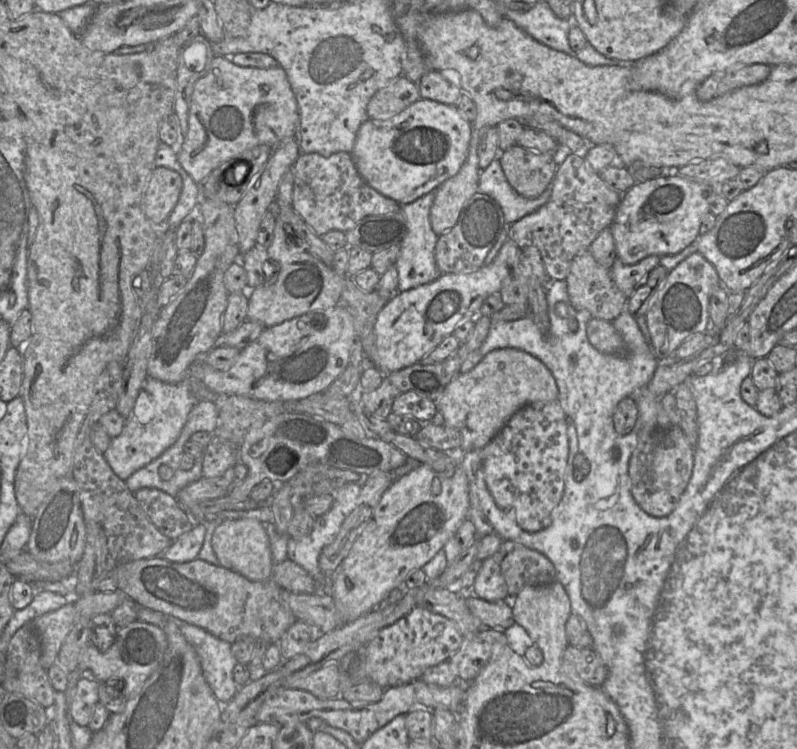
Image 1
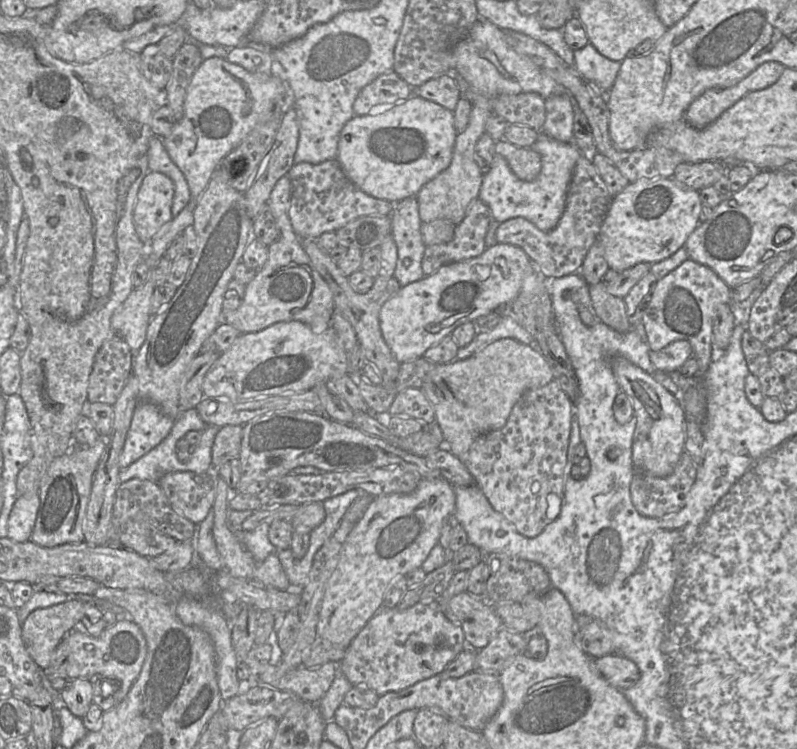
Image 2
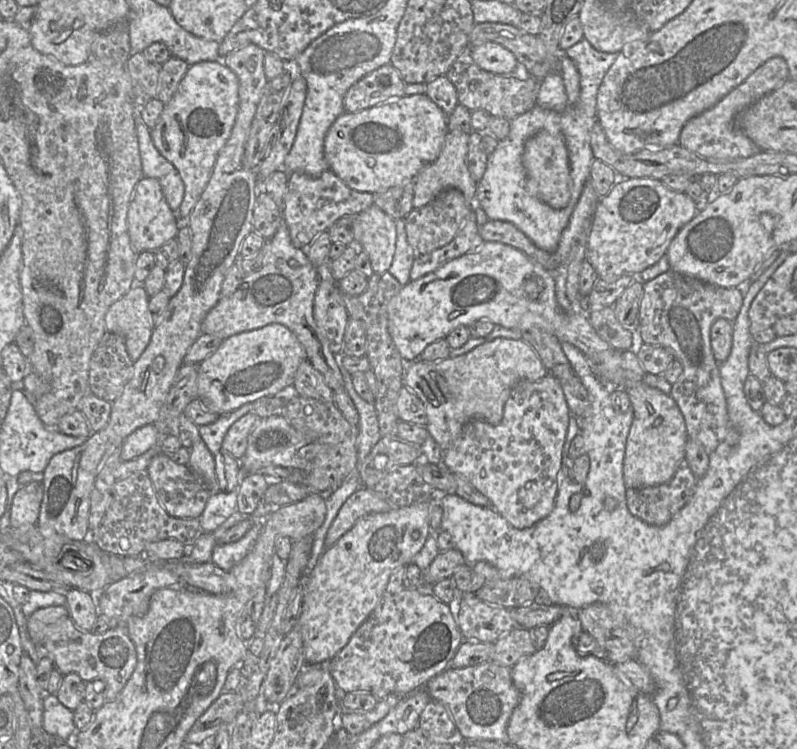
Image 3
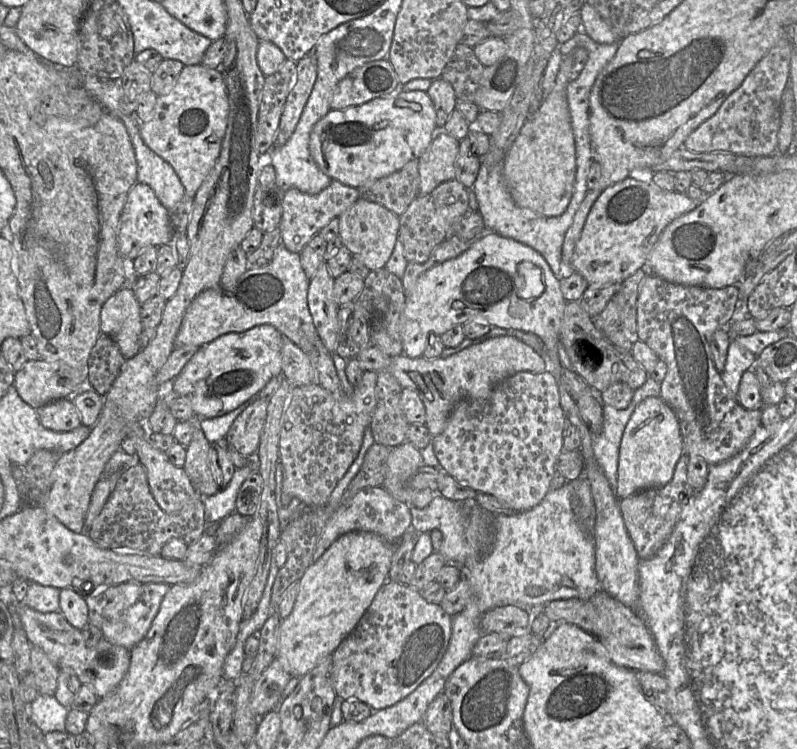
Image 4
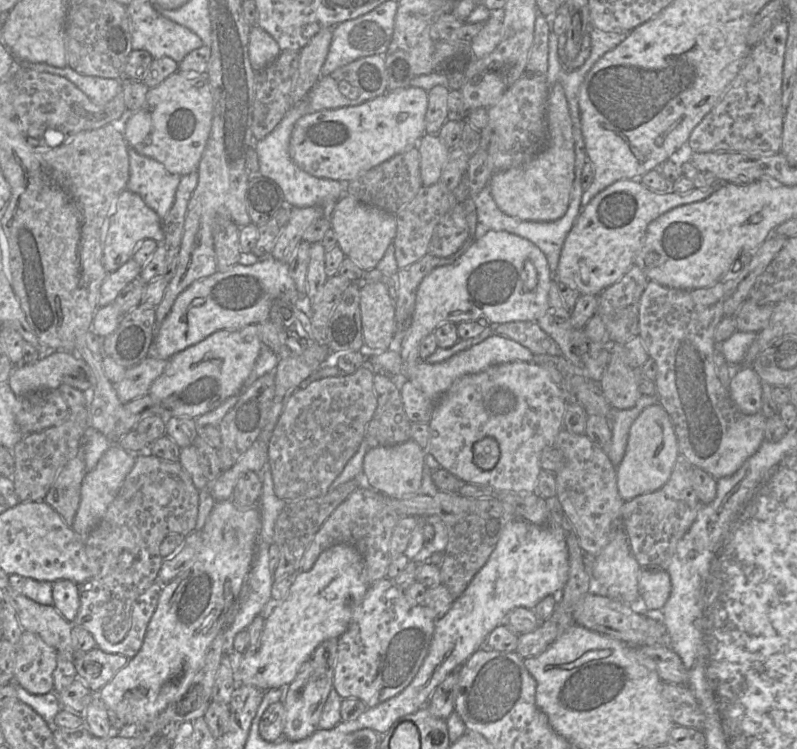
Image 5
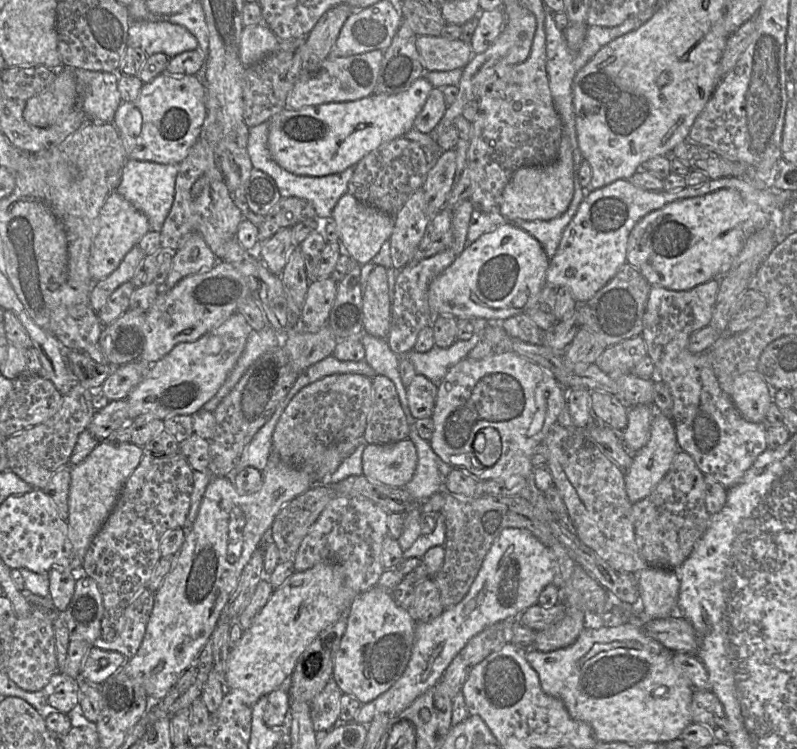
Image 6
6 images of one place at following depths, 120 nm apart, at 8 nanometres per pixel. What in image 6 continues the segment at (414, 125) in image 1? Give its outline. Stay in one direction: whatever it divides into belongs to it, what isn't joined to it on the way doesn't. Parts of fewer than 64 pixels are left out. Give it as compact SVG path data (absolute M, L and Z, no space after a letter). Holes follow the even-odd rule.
M423 76L408 90L396 95L372 94L356 101L325 103L298 110L285 108L269 120L270 154L279 166L296 175L340 173L381 144L403 137L411 130L433 88Z

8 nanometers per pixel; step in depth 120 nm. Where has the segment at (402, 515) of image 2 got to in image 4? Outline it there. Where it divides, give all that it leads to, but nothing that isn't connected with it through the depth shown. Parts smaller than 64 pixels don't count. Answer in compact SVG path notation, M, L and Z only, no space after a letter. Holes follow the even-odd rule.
M352 531L338 537L322 556L305 570L299 580L299 592L292 612L280 623L276 659L291 677L301 678L326 656L332 655L340 643L355 629L372 603L378 590L388 580L395 544L366 531Z

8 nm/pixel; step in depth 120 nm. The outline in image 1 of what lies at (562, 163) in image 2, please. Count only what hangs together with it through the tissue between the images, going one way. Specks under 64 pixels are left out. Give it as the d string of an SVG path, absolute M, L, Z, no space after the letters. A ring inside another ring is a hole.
M496 157L487 168L481 170L478 191L493 198L501 207L507 224L513 224L545 205L552 193L552 183L535 199L519 195L508 183L500 160Z

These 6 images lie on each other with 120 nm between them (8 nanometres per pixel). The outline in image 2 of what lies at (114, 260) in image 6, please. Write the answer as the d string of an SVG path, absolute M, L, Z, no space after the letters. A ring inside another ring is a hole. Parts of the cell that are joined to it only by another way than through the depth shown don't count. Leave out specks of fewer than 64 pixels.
M149 171L139 188L133 211L133 223L139 238L149 244L172 217L175 193L173 181L163 173Z

